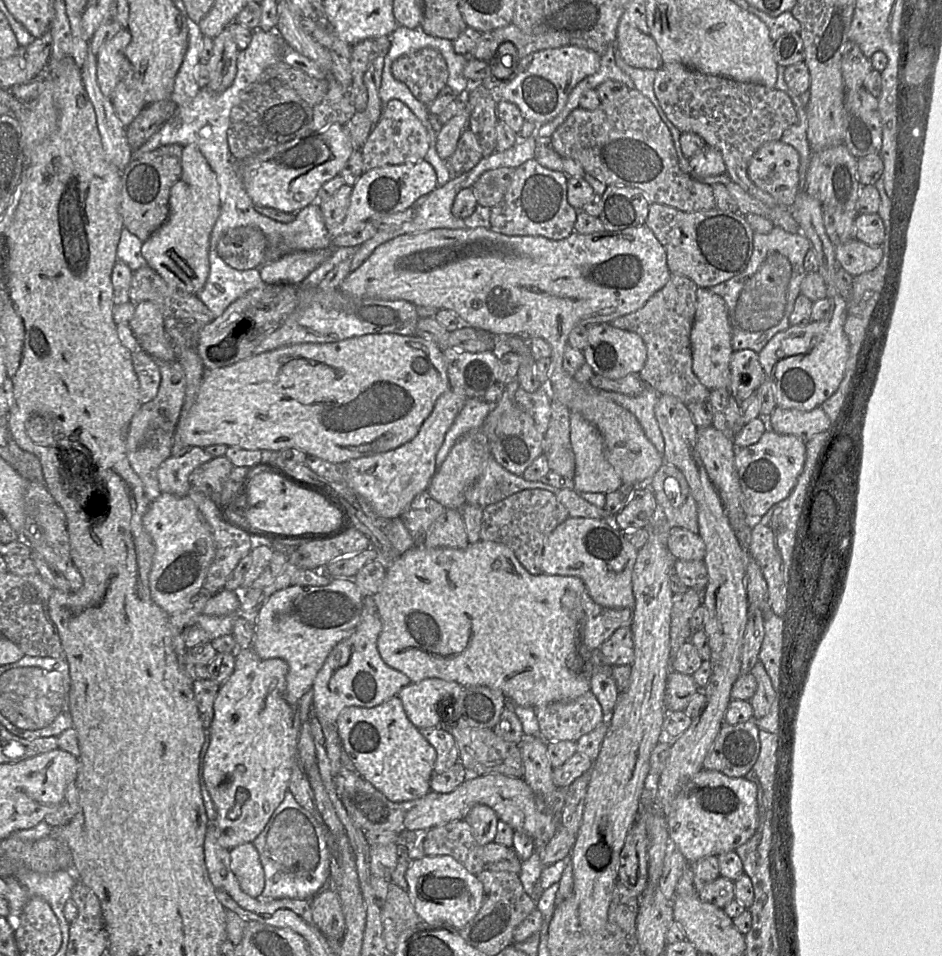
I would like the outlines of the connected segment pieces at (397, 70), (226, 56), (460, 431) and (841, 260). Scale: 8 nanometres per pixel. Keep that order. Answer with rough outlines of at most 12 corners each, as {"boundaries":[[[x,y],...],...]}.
{"boundaries":[[[433,48],[399,57],[391,73],[426,105],[446,86]],[[227,26],[212,40],[207,89],[235,79],[240,49]],[[468,398],[447,432],[438,454],[438,468],[453,445],[482,427],[491,405]],[[855,238],[835,247],[838,266],[853,277],[873,270],[880,246]]]}

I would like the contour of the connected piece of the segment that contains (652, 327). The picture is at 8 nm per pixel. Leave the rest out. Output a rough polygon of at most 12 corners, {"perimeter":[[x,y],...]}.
{"perimeter":[[671,274],[609,323],[647,348],[643,383],[686,405],[710,390],[692,368],[698,287]]}

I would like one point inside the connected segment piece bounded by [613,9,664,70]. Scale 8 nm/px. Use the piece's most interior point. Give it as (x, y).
(636, 49)

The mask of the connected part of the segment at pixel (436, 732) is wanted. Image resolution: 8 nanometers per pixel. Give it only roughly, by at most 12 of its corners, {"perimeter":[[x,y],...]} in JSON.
{"perimeter":[[446,726],[419,729],[434,747],[434,773],[460,764],[459,749]]}

